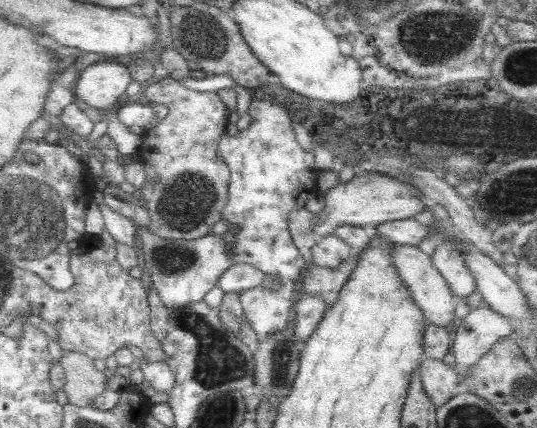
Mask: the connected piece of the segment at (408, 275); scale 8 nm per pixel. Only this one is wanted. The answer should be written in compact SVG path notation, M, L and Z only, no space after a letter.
M399 245L399 247L393 249L391 257L397 265L397 273L401 275L401 281L405 283L405 287L409 287L409 293L413 295L413 299L417 301L417 305L425 313L425 321L429 325L453 329L457 325L457 319L453 315L455 305L457 305L457 297L453 295L453 287L449 287L449 283L445 281L445 275L441 275L437 265L433 263L433 257L423 253L415 245Z

